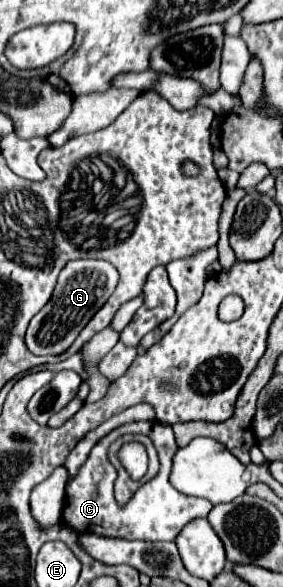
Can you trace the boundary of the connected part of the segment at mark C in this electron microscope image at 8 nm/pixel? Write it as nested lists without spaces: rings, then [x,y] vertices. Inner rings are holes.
[[[144,421],[144,423],[128,423],[112,433],[108,433],[104,439],[100,439],[94,449],[90,451],[86,463],[80,467],[76,477],[66,485],[66,505],[62,507],[62,525],[70,527],[78,533],[94,533],[98,537],[110,537],[110,539],[142,539],[142,541],[174,541],[180,529],[196,519],[206,517],[212,509],[212,503],[198,497],[186,497],[178,493],[170,481],[170,467],[172,457],[176,453],[178,445],[172,435],[172,427],[164,425],[160,421]],[[122,433],[150,433],[150,439],[156,445],[158,457],[160,457],[160,471],[154,479],[140,485],[140,489],[132,495],[132,499],[126,505],[118,505],[114,499],[114,479],[116,469],[110,465],[106,451],[110,443],[120,437]]]

